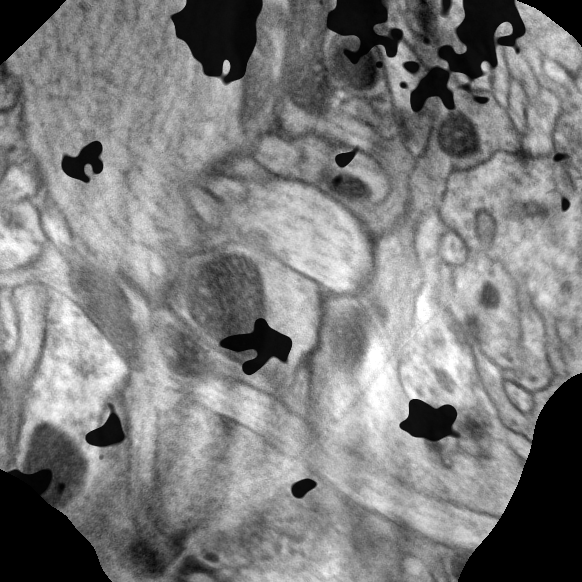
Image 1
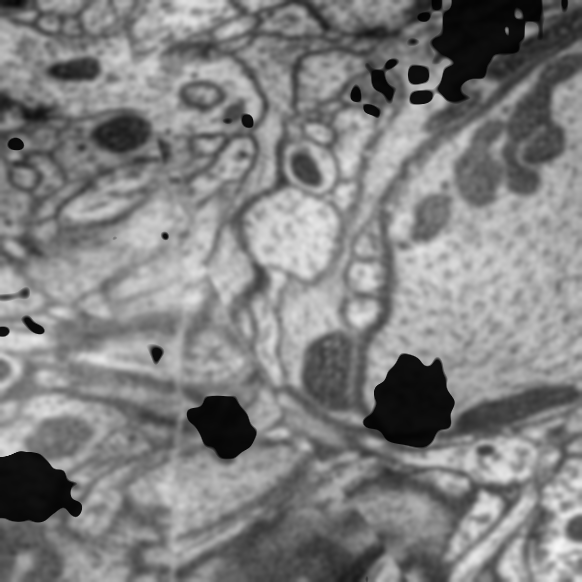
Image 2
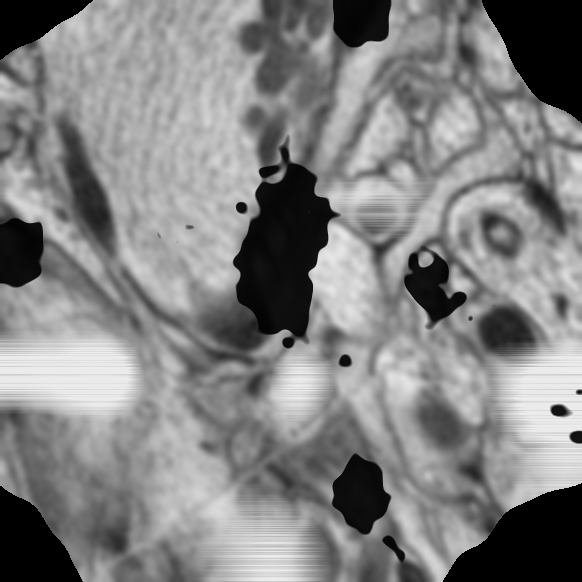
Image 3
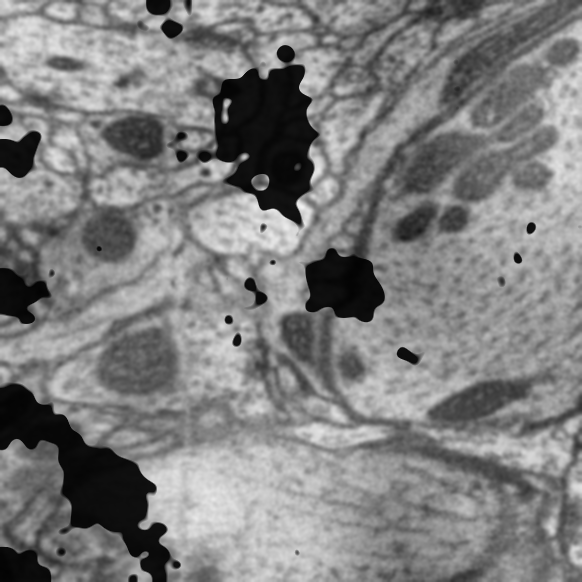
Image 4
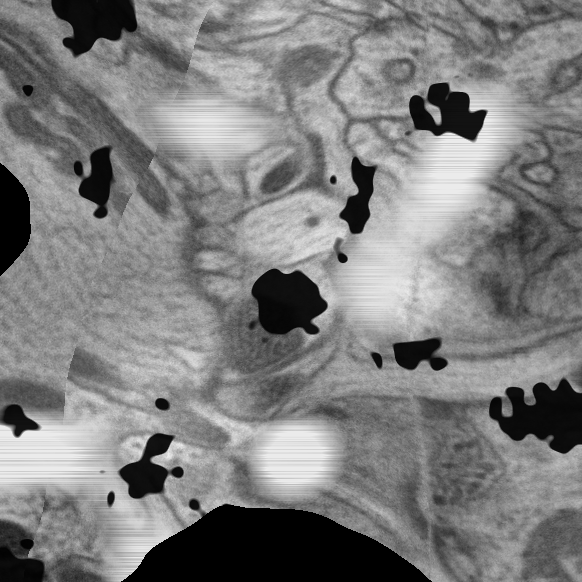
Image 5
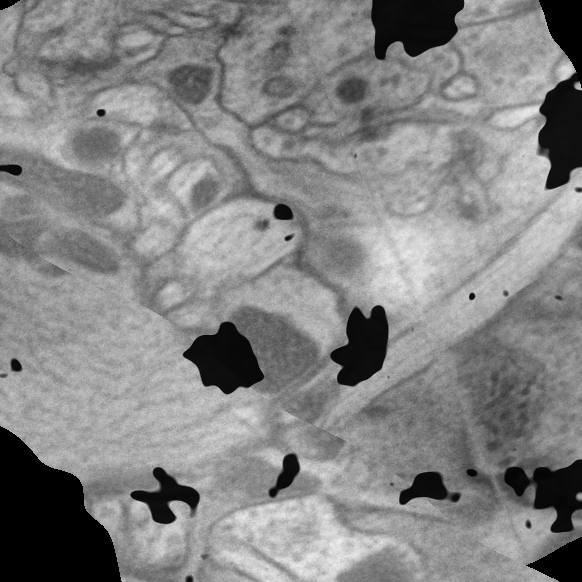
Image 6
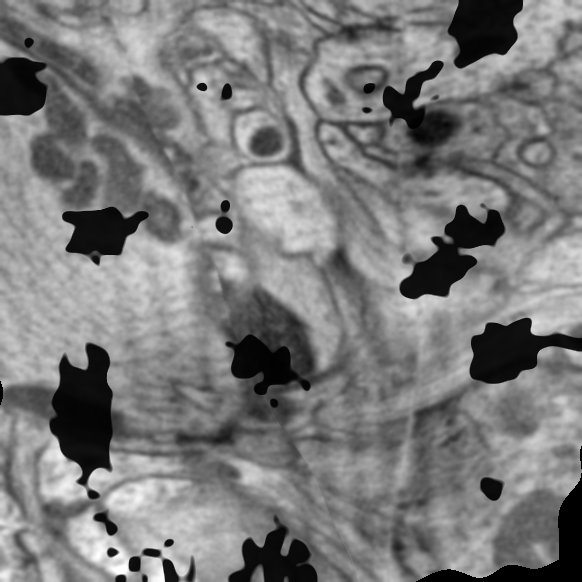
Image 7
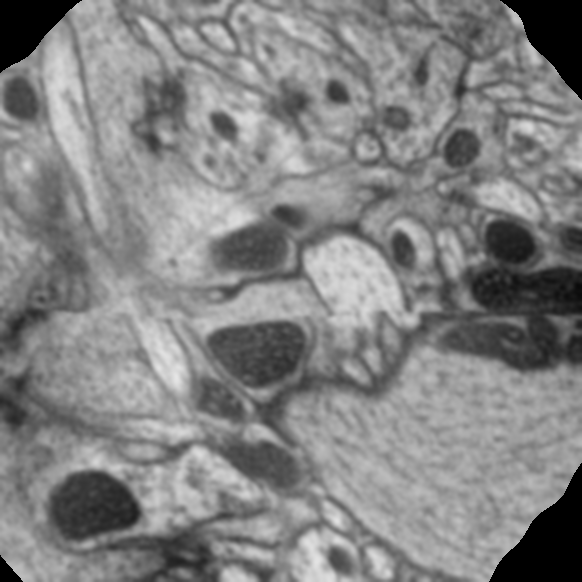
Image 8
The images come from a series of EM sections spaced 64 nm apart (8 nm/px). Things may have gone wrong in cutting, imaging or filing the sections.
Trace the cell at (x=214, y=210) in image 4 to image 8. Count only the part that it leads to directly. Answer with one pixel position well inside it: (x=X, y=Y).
(x=353, y=279)

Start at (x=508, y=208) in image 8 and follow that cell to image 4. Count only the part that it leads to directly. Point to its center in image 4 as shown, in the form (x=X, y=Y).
(x=311, y=72)

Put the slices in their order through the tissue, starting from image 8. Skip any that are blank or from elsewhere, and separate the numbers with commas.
8, 1, 6, 5, 7, 2, 3, 4

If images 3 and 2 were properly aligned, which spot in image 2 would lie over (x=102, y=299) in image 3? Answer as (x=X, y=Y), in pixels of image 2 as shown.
(x=408, y=471)

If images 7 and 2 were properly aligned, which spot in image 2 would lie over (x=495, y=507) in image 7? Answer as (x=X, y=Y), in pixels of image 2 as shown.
(x=64, y=520)

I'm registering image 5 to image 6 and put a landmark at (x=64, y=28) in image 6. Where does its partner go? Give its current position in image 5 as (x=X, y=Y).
(x=165, y=9)

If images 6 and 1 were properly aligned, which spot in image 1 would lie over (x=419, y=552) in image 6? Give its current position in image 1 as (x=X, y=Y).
(x=85, y=496)

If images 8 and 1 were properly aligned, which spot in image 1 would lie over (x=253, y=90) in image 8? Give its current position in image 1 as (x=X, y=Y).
(x=473, y=363)

